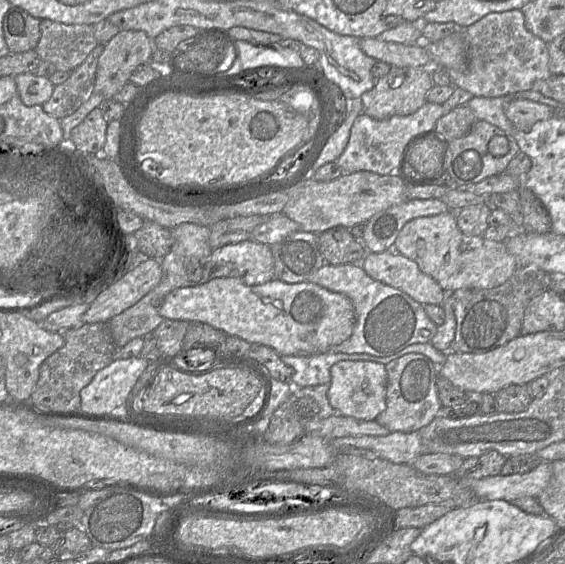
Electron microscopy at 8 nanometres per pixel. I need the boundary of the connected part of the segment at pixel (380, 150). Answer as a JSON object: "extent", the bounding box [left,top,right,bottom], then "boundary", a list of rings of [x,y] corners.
{"extent":[336,102,444,175],"boundary":[[[427,102],[416,112],[406,116],[392,116],[376,120],[362,113],[354,121],[348,144],[336,160],[342,174],[370,171],[380,175],[396,172],[401,153],[407,142],[414,136],[435,130],[437,120],[444,114],[442,104]]]}

